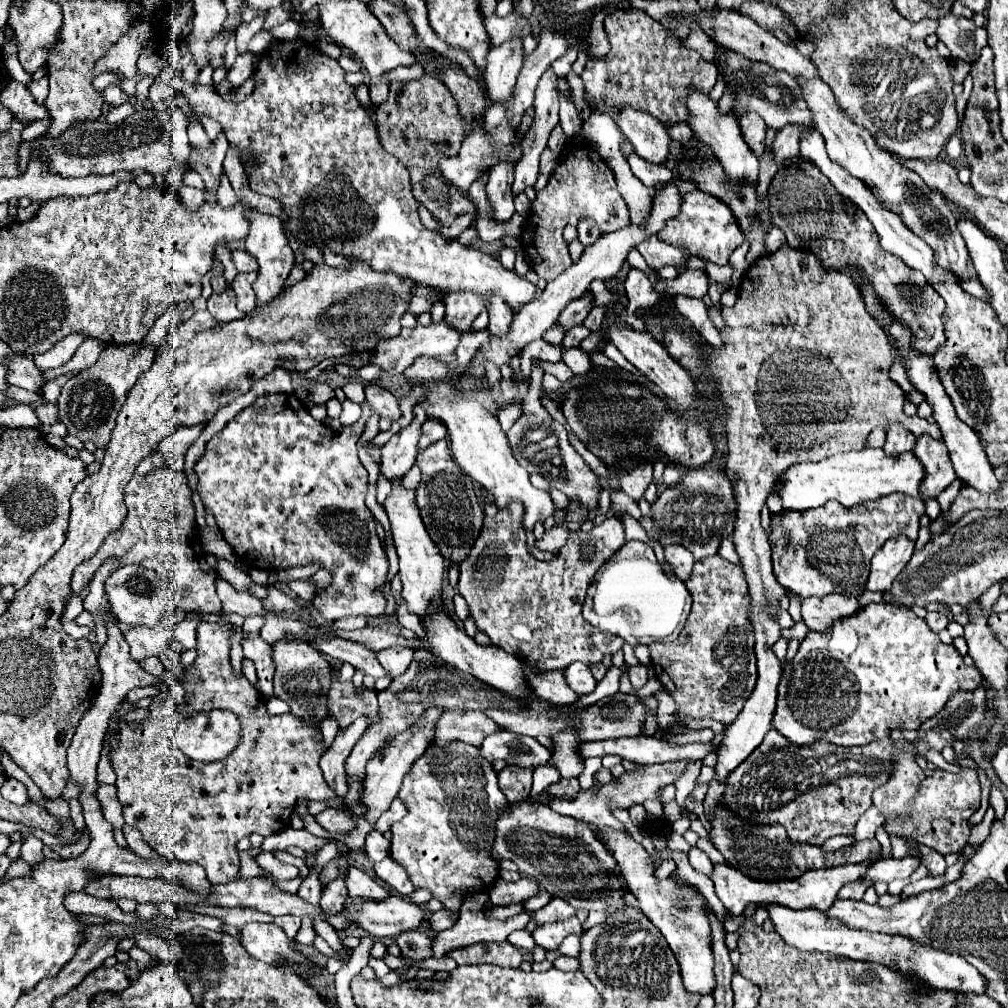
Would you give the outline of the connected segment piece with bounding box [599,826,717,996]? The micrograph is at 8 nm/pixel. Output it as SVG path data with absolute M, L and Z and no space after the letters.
M599 826L603 844L607 850L613 854L617 866L619 866L619 876L627 884L627 892L631 892L645 916L661 930L665 936L669 948L673 950L679 968L681 968L681 980L687 992L691 994L713 994L715 990L715 974L713 974L713 950L711 950L711 922L709 922L709 904L699 892L689 892L685 882L675 882L673 878L667 880L657 880L653 872L657 866L653 864L651 856L645 852L641 844L637 844L627 832L613 830L607 826Z

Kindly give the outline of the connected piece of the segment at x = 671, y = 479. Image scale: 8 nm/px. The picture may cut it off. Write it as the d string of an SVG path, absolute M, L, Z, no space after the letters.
M674 464L666 465L662 480L667 486L672 486L679 482L681 473L678 469L678 466Z

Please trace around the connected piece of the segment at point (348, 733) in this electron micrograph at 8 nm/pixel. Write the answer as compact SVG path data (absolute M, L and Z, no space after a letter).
M357 718L357 722L353 722L353 726L349 726L349 730L345 730L345 734L337 734L331 748L321 756L319 766L323 770L325 782L333 788L333 792L337 796L345 796L345 790L347 790L345 760L351 754L351 748L355 746L355 742L363 736L365 730L367 730L365 718Z

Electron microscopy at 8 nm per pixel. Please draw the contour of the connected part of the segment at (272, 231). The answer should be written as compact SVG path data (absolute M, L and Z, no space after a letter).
M247 206L247 214L251 220L251 230L249 230L249 236L245 240L245 250L259 262L259 276L253 284L253 290L255 290L257 308L261 308L261 306L267 306L271 300L275 300L283 292L285 278L289 276L295 260L293 260L293 250L287 244L287 238L283 234L283 228L279 226L279 218L263 216L261 212L257 212L249 206Z

